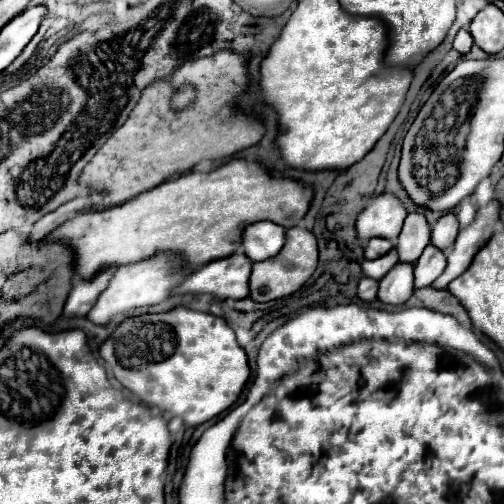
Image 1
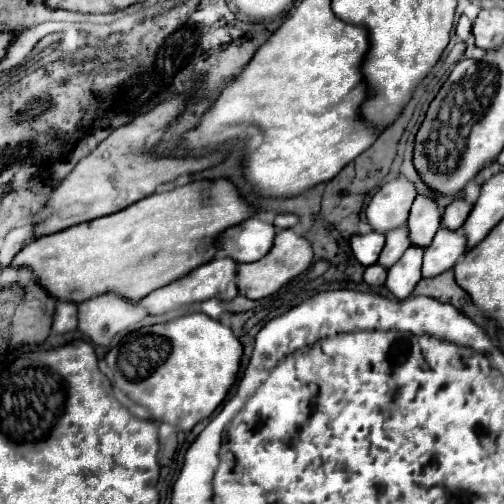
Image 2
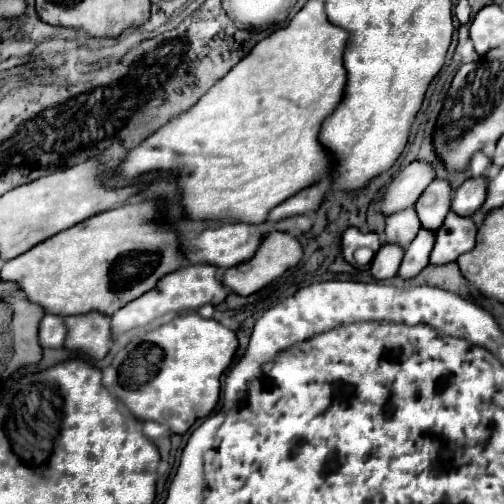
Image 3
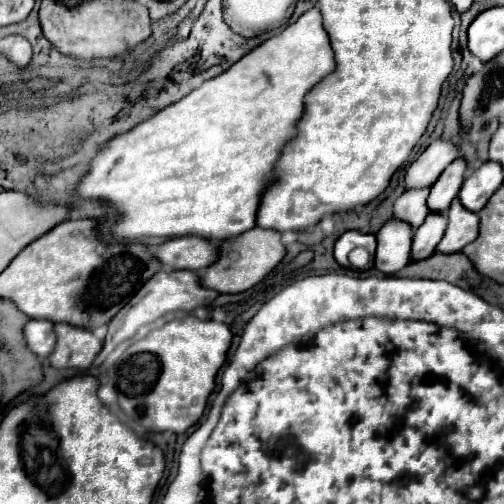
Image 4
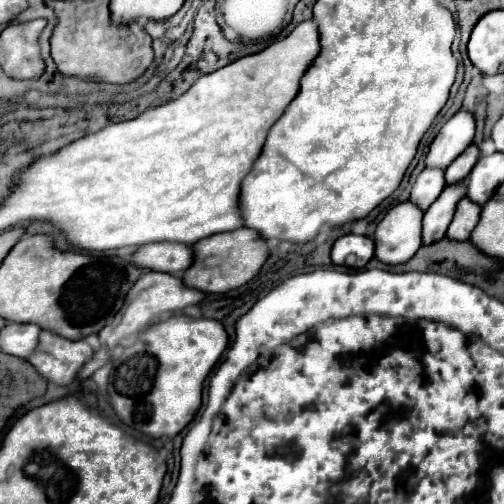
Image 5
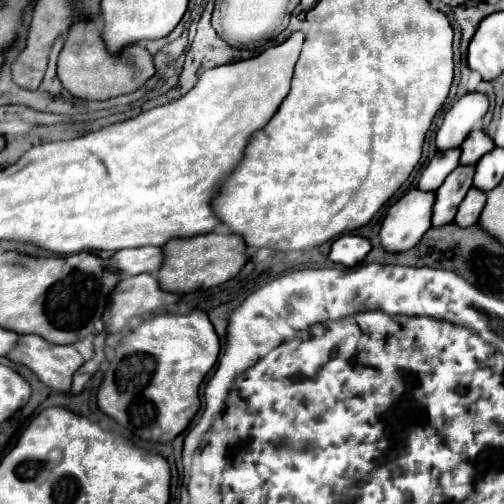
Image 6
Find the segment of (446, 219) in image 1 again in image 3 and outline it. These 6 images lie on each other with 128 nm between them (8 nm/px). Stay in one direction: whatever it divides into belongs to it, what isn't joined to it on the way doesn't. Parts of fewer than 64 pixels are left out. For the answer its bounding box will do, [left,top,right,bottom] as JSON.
[452,176,488,216]

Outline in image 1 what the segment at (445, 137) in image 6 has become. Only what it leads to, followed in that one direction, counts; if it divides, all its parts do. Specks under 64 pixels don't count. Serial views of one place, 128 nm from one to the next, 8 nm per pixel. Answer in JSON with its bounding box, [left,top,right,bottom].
[356,192,408,244]

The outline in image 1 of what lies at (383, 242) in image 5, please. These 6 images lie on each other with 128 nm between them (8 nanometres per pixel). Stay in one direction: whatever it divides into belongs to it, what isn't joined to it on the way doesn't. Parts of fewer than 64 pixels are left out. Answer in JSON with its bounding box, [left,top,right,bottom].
[358,278,378,302]

